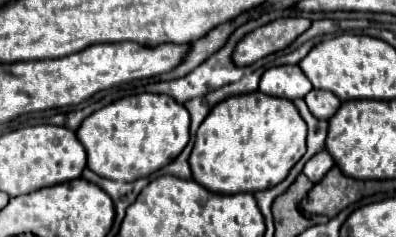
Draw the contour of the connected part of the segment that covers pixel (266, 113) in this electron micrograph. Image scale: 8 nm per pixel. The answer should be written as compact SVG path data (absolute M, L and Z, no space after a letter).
M263 92L225 98L211 110L197 130L189 158L193 180L211 192L239 194L271 188L301 160L305 150L307 124L291 100Z

